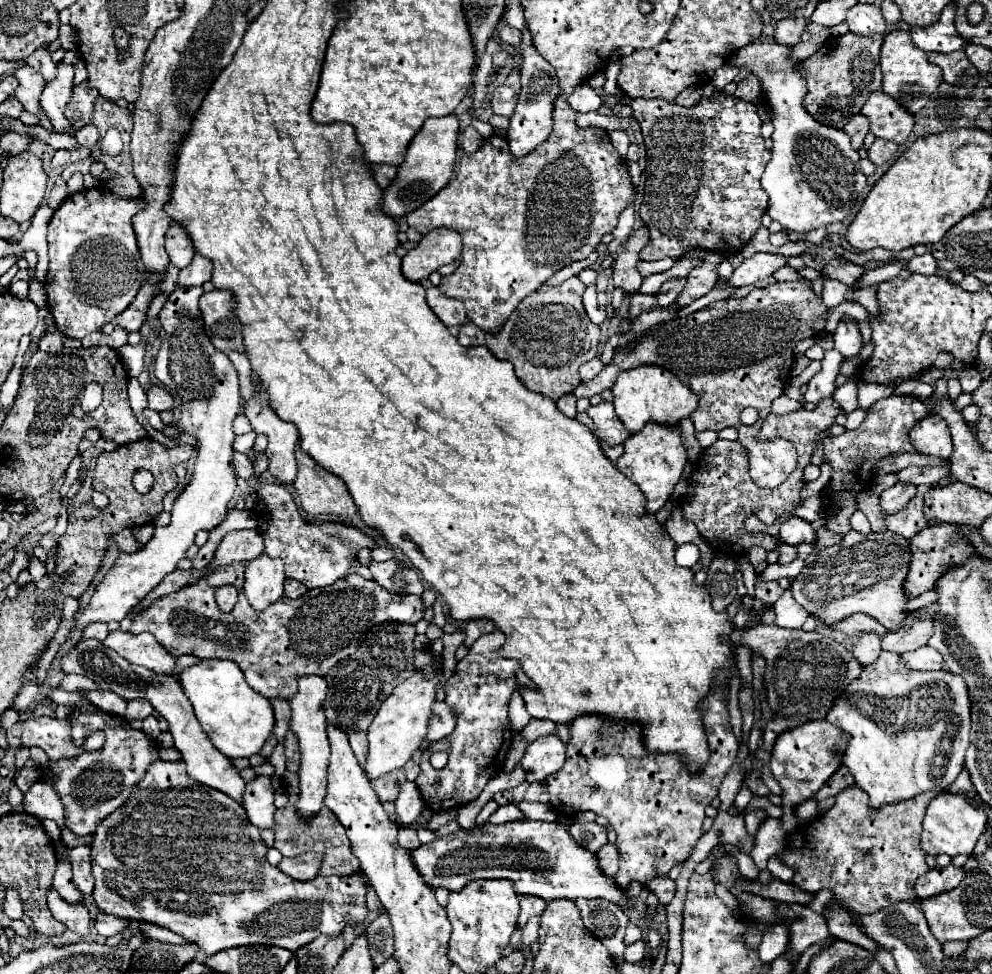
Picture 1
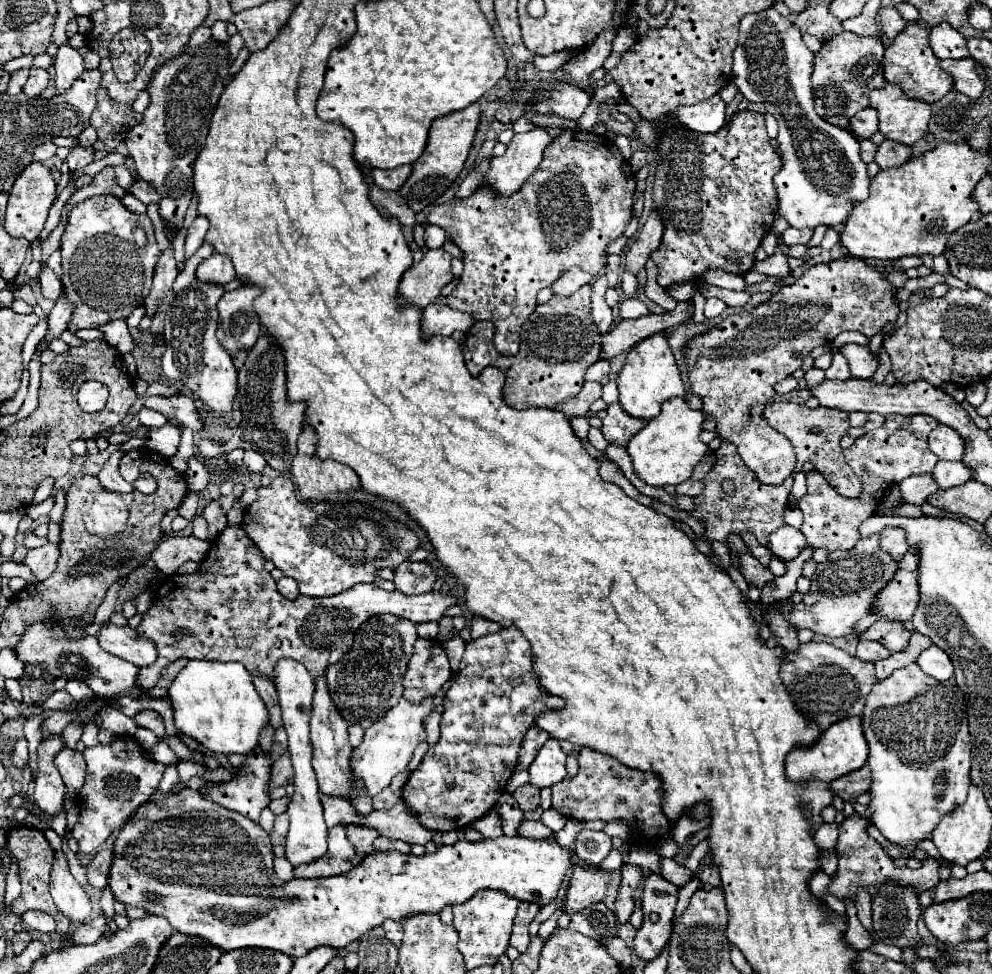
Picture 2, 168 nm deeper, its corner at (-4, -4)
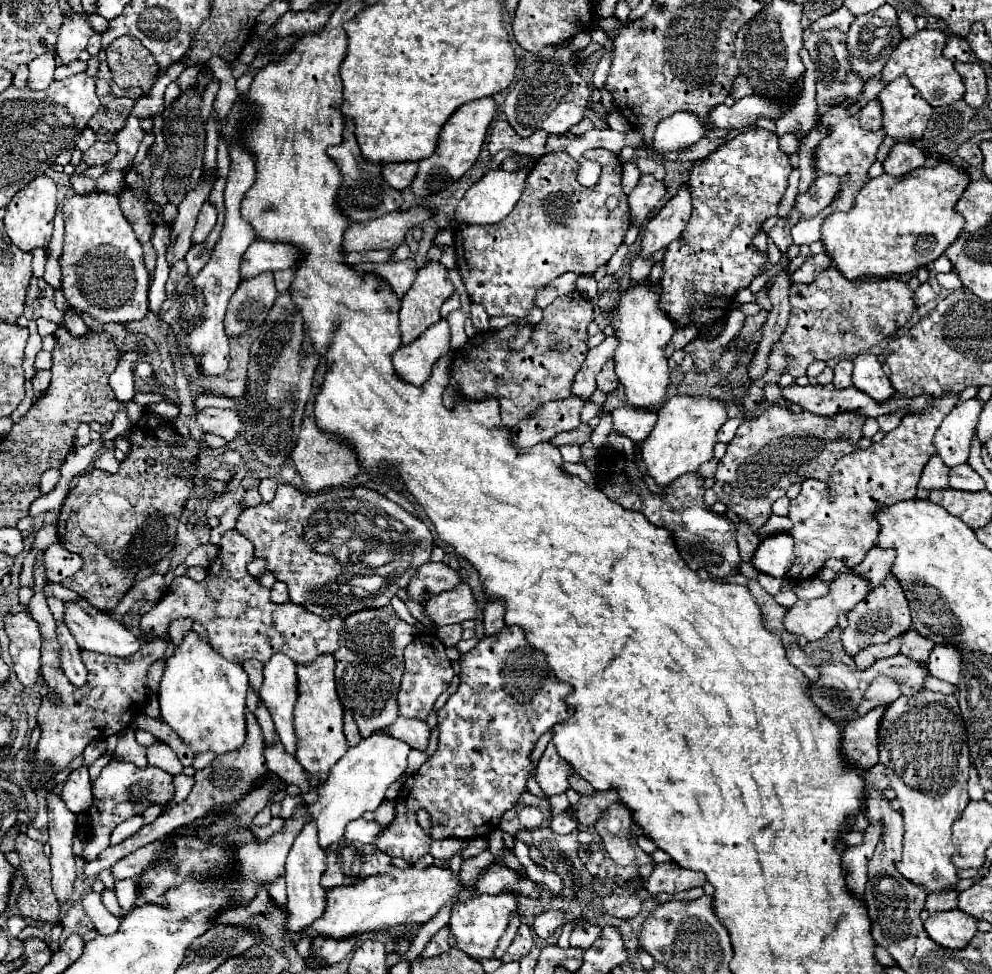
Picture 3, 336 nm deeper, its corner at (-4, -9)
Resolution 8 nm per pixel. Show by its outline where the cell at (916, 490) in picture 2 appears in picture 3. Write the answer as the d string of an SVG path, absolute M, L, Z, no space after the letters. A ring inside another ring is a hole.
M932 454L932 458L928 460L928 464L922 470L918 488L926 488L926 490L948 488L948 472L950 472L950 468L946 468L942 458L938 454Z

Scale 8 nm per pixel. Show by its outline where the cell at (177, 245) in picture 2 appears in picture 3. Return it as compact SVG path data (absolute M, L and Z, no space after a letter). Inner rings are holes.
M180 260L170 268L169 277L166 283L166 294L172 295L178 282L187 274L188 268L185 260Z

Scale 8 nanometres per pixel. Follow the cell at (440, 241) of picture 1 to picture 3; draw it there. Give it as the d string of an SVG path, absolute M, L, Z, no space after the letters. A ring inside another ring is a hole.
M430 262L418 270L414 284L406 292L400 304L400 330L402 330L402 344L412 344L426 328L430 328L440 318L440 306L454 294L454 284L448 278L448 270L440 262Z

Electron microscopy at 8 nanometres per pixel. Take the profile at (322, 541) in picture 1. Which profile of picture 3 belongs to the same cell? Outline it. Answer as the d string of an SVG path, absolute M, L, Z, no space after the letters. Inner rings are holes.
M278 484L274 500L244 508L236 520L236 530L254 542L254 556L268 562L268 572L288 586L290 600L326 620L390 604L396 592L408 586L416 568L430 562L434 548L432 532L422 520L362 486L338 486L306 494L292 484ZM362 516L366 516L366 536L362 536ZM338 526L346 530L338 534L340 538L334 536ZM388 526L400 526L400 532L392 532ZM394 540L398 540L396 548L400 546L396 556L390 550L392 544L386 544Z

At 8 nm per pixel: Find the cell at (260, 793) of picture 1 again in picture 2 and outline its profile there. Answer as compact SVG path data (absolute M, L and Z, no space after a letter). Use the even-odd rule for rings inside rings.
M258 747L254 749L254 753L248 755L246 765L242 765L242 771L236 773L234 781L206 787L200 791L208 799L220 803L222 807L238 811L252 821L258 821L262 809L270 805L268 785L270 785L270 761Z

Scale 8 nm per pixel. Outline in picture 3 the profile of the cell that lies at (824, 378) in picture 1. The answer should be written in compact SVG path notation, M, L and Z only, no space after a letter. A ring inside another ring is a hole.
M840 360L834 366L834 380L832 384L836 388L848 388L852 384L852 362L850 360Z

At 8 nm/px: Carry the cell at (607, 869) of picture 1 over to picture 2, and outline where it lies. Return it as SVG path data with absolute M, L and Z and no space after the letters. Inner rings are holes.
M574 865L572 881L566 891L566 901L562 909L572 915L578 909L584 909L596 901L602 901L606 897L608 885L612 883L614 871L608 871L604 867L594 865Z

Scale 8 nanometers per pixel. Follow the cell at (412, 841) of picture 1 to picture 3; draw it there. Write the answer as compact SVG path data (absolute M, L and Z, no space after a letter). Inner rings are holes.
M342 840L326 850L328 854L328 870L322 876L322 886L326 890L336 886L352 886L360 880L386 874L390 866L390 856L382 854L374 844L360 844Z

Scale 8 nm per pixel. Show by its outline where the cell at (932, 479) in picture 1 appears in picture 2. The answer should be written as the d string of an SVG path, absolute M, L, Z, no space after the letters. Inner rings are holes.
M938 461L932 477L938 485L938 489L950 489L966 483L970 479L970 471L962 461Z

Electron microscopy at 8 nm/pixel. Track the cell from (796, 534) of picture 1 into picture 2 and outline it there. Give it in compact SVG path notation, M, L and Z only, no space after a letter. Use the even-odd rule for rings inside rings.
M784 525L770 535L770 551L784 561L792 561L794 557L798 557L804 547L806 547L806 537L802 535L800 529Z

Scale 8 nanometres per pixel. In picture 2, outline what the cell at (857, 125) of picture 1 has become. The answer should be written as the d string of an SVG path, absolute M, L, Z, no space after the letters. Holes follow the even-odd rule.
M868 107L862 113L856 113L854 119L850 119L850 131L860 141L870 139L878 131L878 115L874 113L874 109Z

